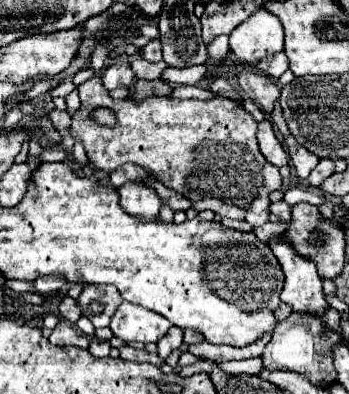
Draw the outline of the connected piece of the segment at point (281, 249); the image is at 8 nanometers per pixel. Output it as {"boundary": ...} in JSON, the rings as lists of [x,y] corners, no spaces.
{"boundary":[[[273,235],[269,239],[269,247],[275,253],[283,273],[285,287],[281,291],[281,301],[289,303],[297,313],[313,313],[323,319],[325,315],[325,293],[321,289],[321,277],[313,267],[313,261],[297,255],[281,235]]]}

